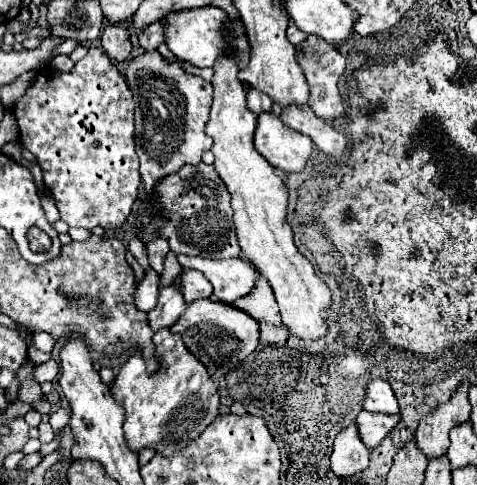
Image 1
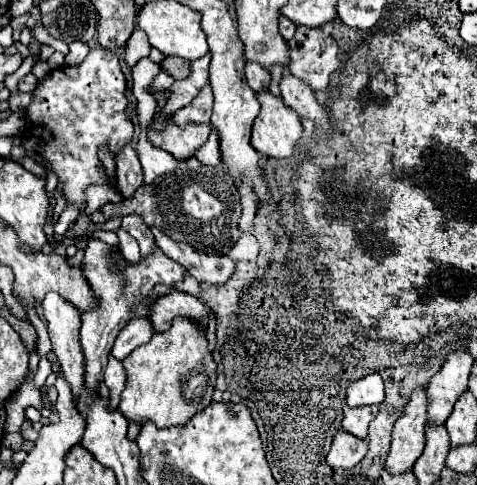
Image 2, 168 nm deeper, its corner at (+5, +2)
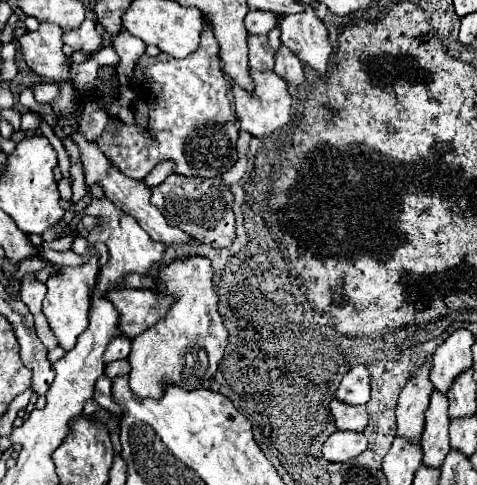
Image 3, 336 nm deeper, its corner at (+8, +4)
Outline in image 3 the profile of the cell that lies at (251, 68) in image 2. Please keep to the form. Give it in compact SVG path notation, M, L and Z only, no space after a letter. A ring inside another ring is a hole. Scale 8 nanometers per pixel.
M248 36L248 48L252 70L264 72L274 68L274 52L268 46L268 36Z

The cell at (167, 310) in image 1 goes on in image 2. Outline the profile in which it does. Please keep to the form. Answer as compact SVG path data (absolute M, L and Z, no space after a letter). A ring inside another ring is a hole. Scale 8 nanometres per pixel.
M147 318L131 320L131 322L119 332L111 354L113 354L117 360L125 360L139 344L147 342L147 340L151 338L151 334L153 334L153 326L151 326L151 322L147 322Z

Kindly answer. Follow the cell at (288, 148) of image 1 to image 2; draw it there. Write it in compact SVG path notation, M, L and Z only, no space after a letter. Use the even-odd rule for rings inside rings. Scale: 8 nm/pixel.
M269 90L259 92L257 100L261 104L261 112L253 124L251 146L263 156L289 158L303 132L299 114L285 106L281 96L271 94Z

